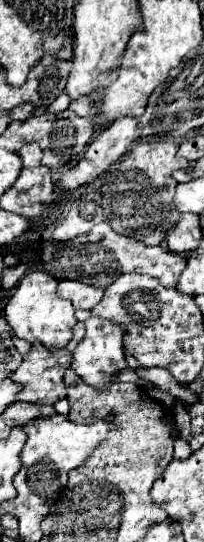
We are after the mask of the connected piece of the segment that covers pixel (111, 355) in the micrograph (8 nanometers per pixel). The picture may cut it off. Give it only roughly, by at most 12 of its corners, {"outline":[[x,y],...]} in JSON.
{"outline":[[94,317],[70,367],[104,391],[128,369],[124,331]]}

